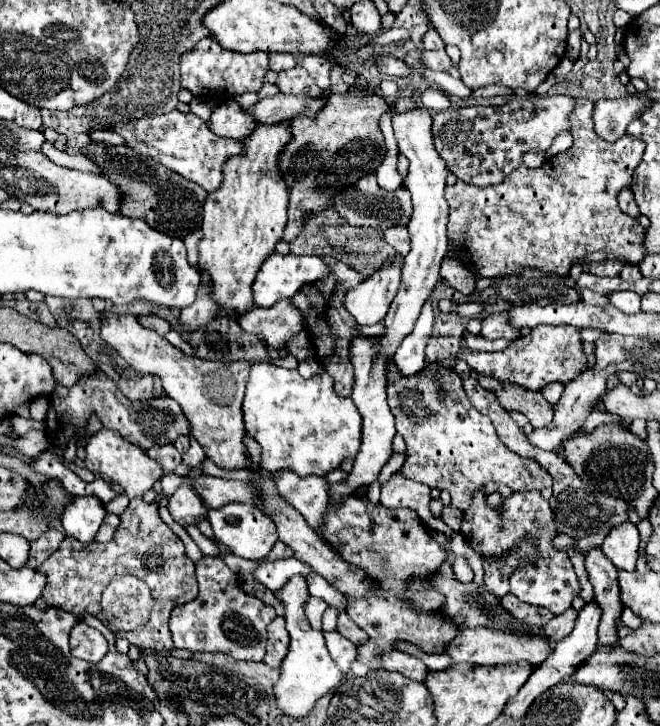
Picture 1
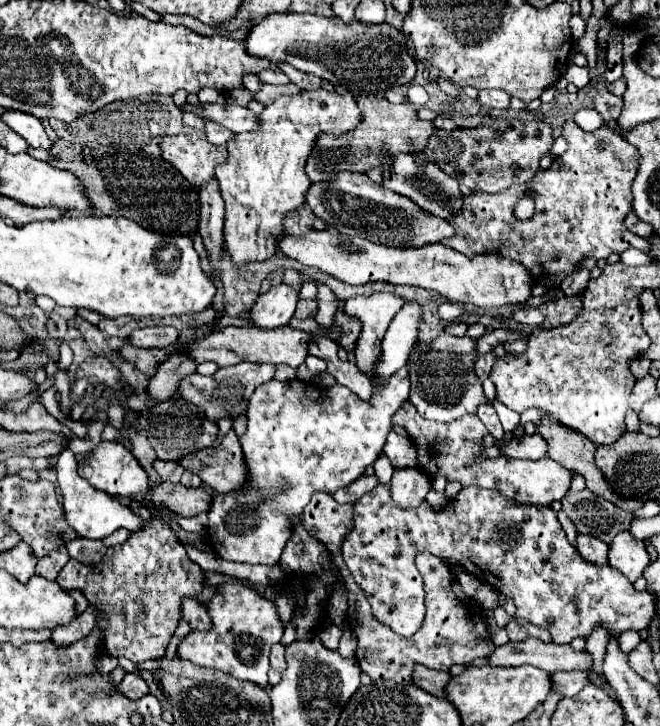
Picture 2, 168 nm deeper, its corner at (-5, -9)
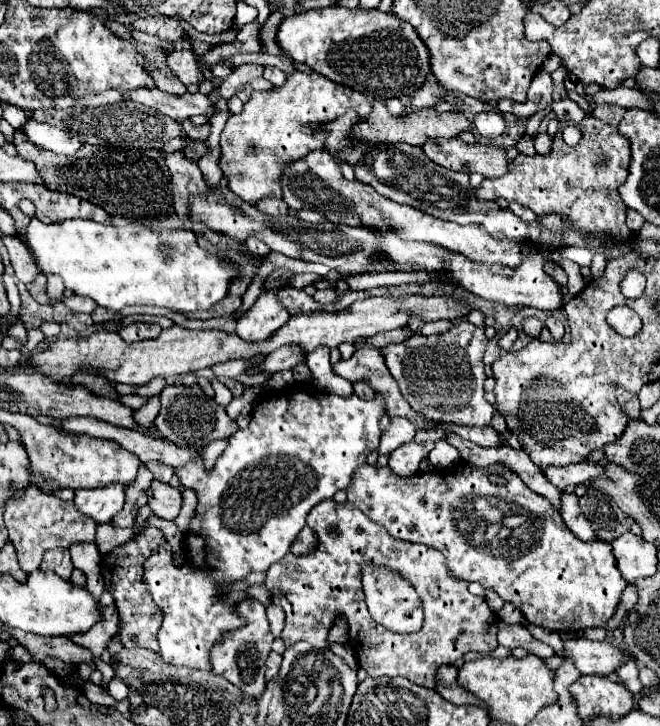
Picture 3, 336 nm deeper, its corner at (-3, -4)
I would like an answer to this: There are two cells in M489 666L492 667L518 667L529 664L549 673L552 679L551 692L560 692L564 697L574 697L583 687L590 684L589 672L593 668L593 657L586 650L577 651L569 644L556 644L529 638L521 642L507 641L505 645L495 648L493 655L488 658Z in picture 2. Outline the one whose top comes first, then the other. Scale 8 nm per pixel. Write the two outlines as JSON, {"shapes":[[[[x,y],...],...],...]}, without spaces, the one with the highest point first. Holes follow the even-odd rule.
{"shapes":[[[[529,638],[521,642],[507,641],[505,645],[495,648],[488,658],[492,667],[518,667],[529,664],[549,673],[586,671],[593,668],[593,657],[586,650],[577,651],[569,644],[556,644]]],[[[568,671],[551,675],[551,692],[560,692],[564,697],[574,697],[583,687],[590,684],[589,672]]]]}

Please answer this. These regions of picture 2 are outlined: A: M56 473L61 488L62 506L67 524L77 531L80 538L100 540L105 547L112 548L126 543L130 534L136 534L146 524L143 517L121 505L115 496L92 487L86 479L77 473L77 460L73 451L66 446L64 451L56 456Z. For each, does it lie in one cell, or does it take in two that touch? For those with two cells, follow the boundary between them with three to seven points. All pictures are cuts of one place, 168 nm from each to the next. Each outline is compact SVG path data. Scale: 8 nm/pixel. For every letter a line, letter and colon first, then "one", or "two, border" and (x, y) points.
A: two, border (129, 534), (124, 529), (116, 528), (99, 539)

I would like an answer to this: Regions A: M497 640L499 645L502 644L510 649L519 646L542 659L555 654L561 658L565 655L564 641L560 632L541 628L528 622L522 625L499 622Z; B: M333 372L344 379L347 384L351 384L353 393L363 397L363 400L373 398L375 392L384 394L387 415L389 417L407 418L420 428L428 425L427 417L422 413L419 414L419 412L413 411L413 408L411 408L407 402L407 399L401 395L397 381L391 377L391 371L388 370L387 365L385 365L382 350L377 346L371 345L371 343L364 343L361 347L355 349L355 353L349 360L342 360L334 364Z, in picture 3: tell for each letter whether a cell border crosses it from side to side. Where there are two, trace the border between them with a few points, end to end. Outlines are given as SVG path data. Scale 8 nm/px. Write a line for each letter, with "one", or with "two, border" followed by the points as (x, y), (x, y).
A: two, border (524, 623), (526, 629), (534, 637), (544, 641), (555, 653)
B: two, border (351, 384), (355, 380), (362, 380), (375, 391)

